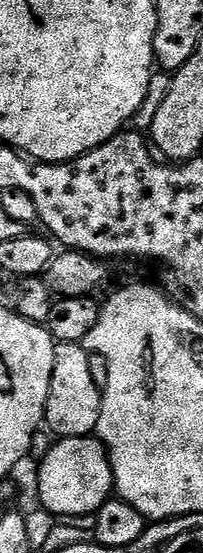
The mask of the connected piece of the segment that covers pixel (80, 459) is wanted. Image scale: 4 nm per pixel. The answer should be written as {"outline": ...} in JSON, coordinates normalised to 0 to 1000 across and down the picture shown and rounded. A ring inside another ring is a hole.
{"outline":[[[305,790],[266,797],[197,843],[182,893],[202,899],[202,915],[241,929],[286,929],[300,935],[286,939],[399,940],[379,937],[414,929],[473,931],[478,920],[562,892],[537,816],[473,790]]]}

